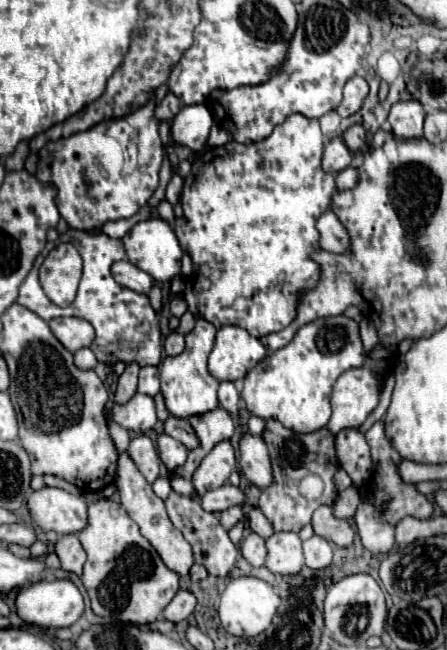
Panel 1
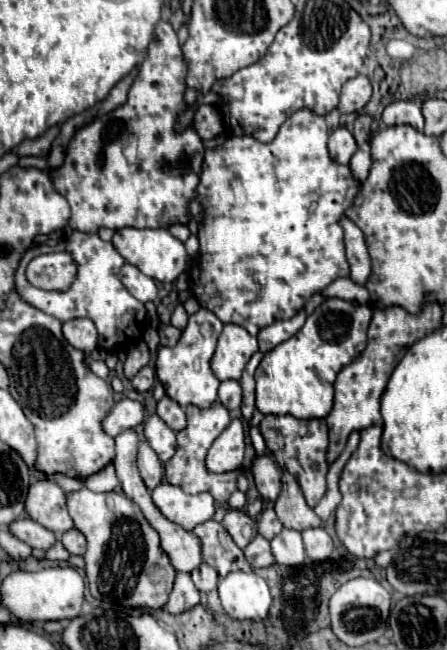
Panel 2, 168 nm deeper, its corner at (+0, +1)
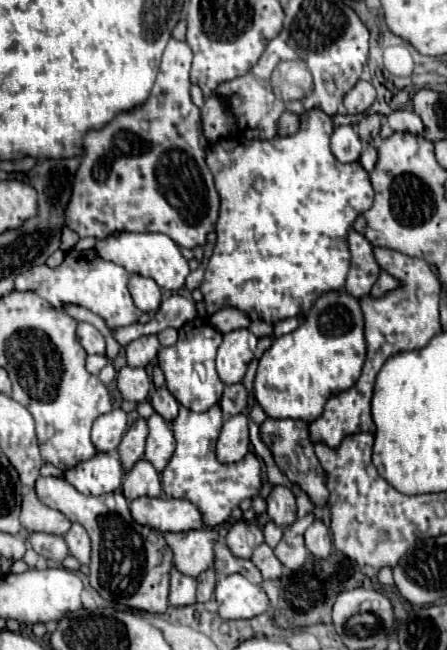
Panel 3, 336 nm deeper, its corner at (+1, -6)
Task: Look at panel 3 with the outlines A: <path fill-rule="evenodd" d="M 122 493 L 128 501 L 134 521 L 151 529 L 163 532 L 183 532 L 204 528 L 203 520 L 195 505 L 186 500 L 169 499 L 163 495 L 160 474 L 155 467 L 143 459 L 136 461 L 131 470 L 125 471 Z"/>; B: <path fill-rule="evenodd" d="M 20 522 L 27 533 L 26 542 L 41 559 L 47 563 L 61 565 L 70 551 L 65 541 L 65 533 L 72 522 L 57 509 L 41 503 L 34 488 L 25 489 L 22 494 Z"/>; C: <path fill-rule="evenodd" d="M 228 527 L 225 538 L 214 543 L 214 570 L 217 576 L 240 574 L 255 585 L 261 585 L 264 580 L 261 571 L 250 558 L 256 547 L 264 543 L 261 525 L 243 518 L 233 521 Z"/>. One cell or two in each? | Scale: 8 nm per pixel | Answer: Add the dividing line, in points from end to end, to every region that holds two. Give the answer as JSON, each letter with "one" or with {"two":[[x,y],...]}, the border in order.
{"A":{"two":[[162,495],[153,497],[139,496],[128,502]]},"B":{"two":[[27,534],[33,531],[42,531],[64,535]]},"C":{"two":[[221,540],[235,556],[249,559]]}}

